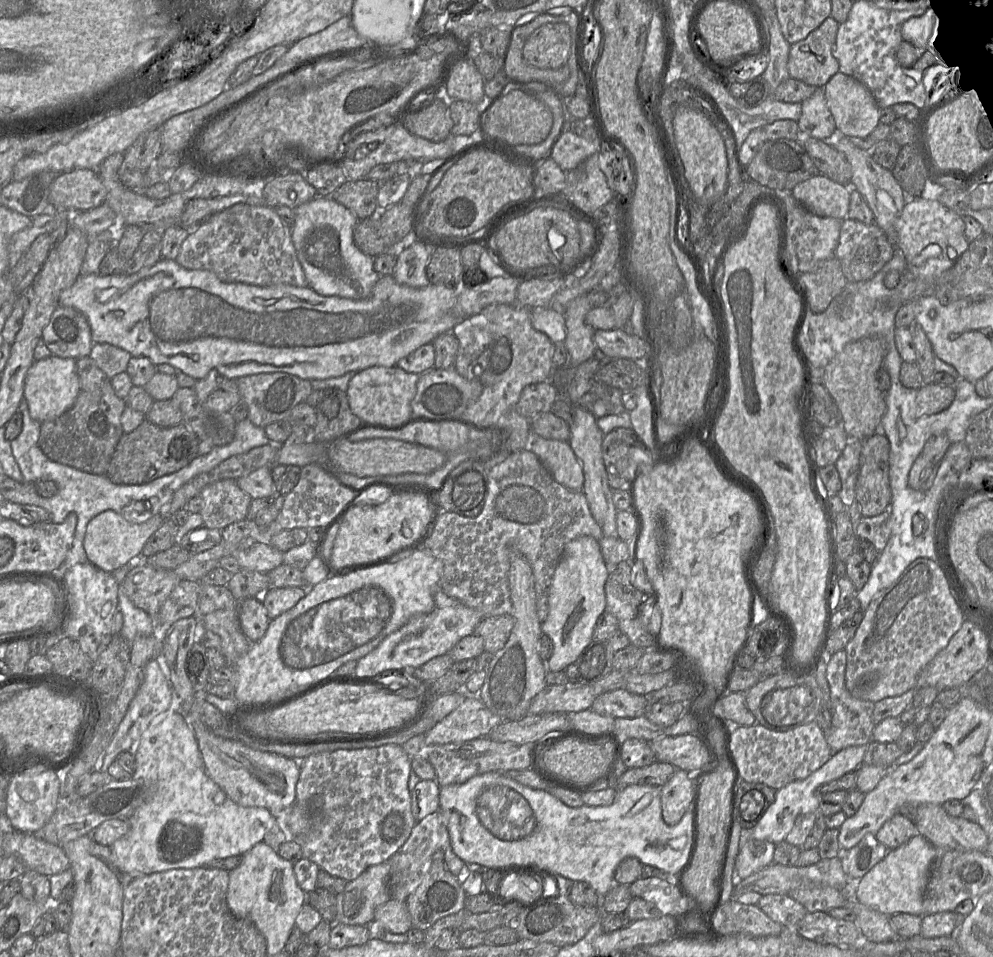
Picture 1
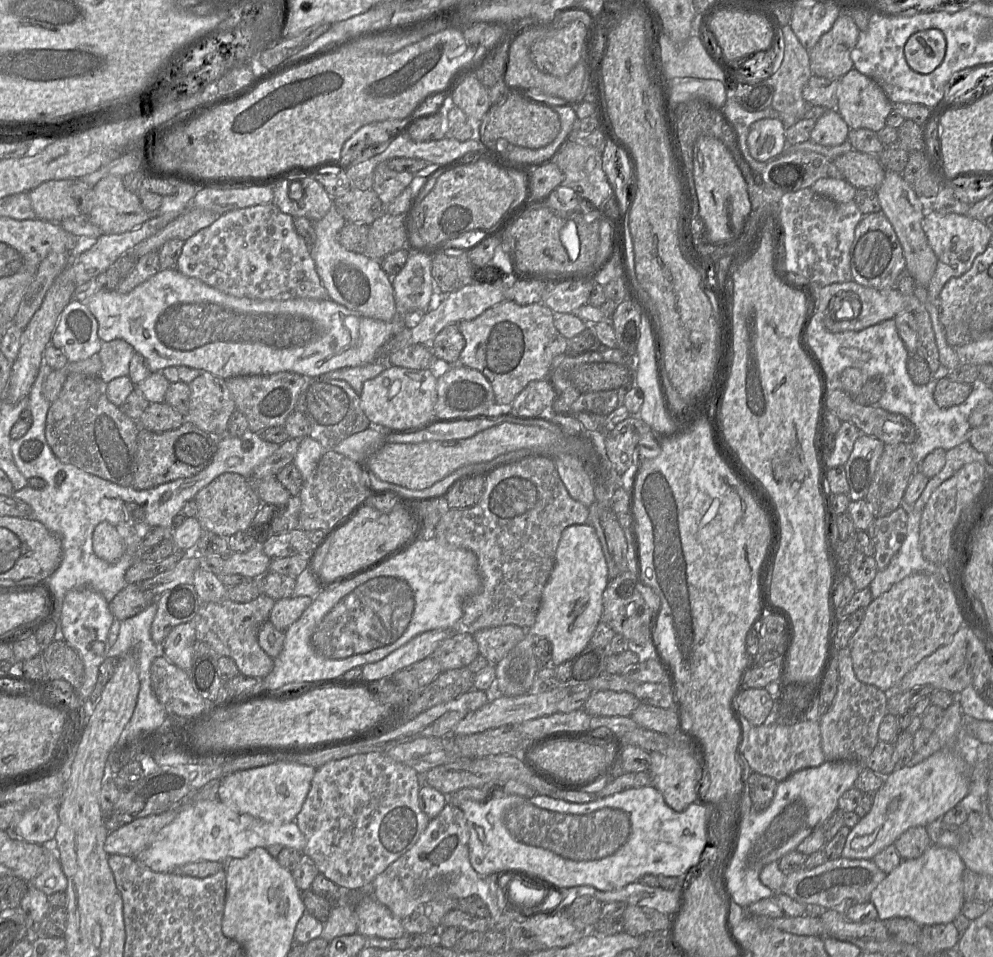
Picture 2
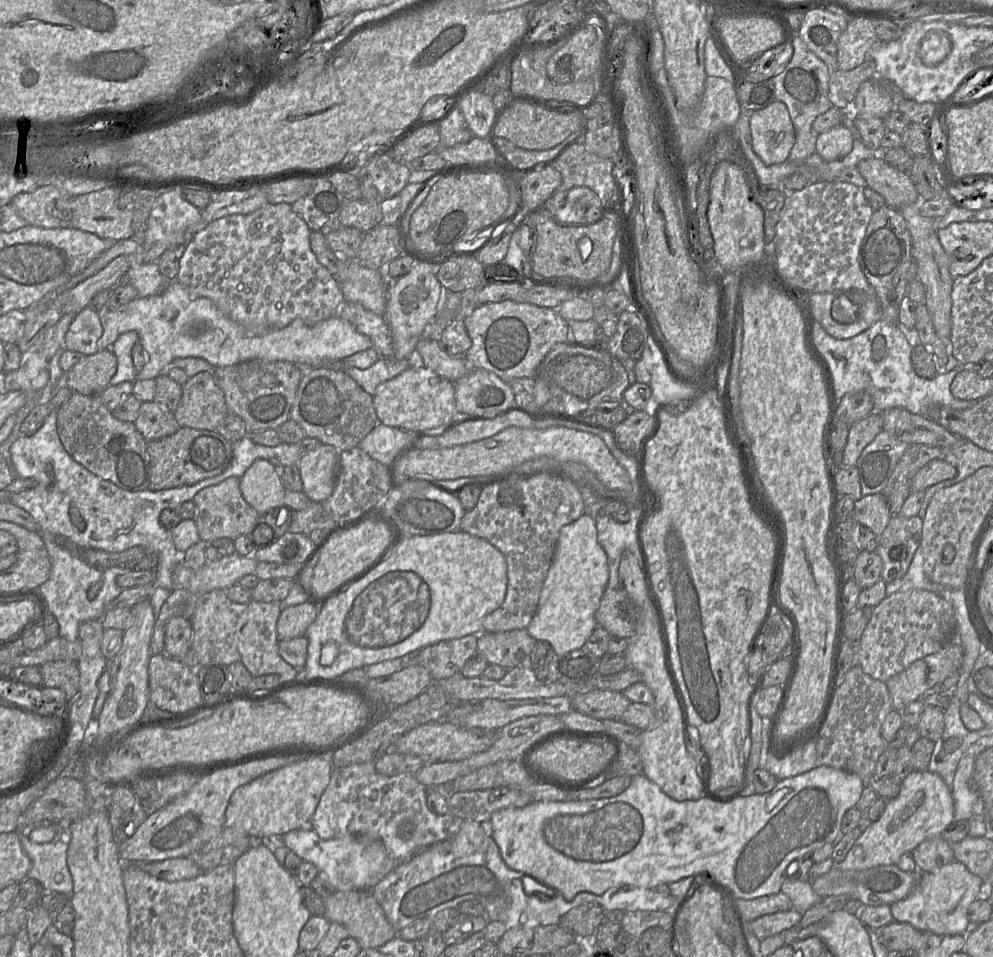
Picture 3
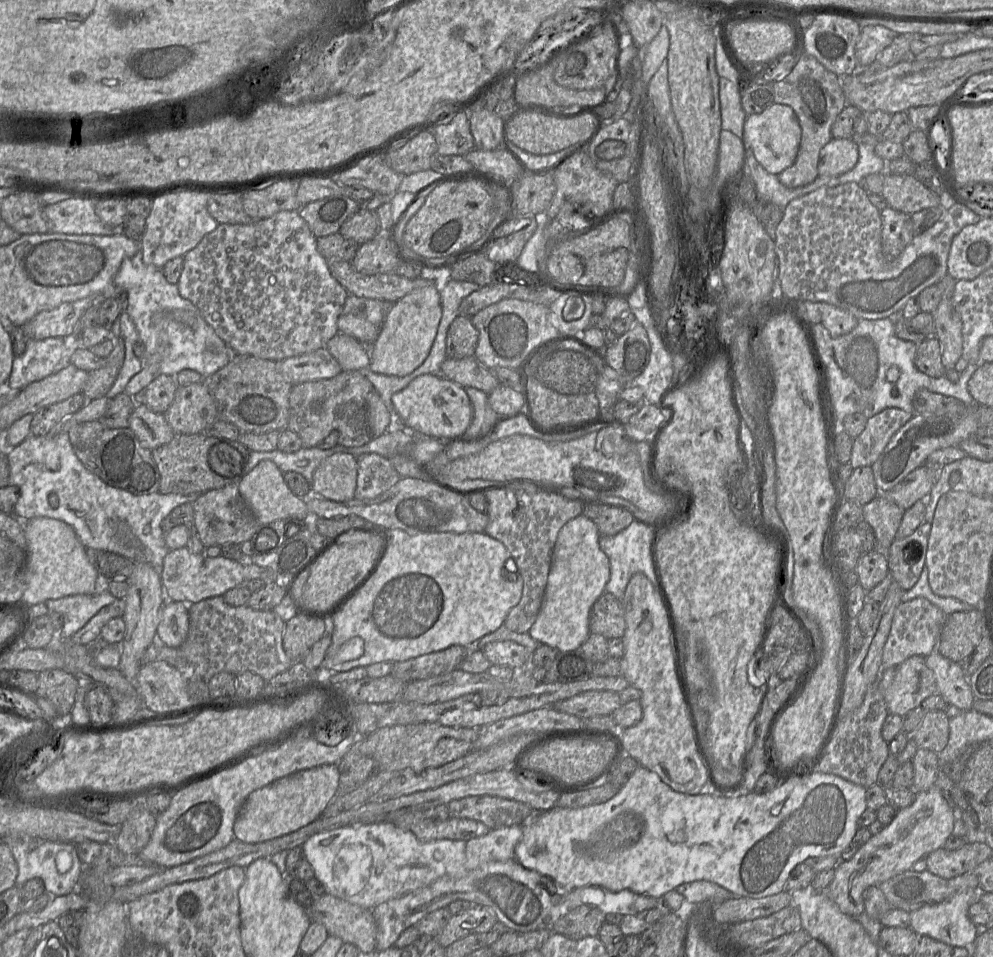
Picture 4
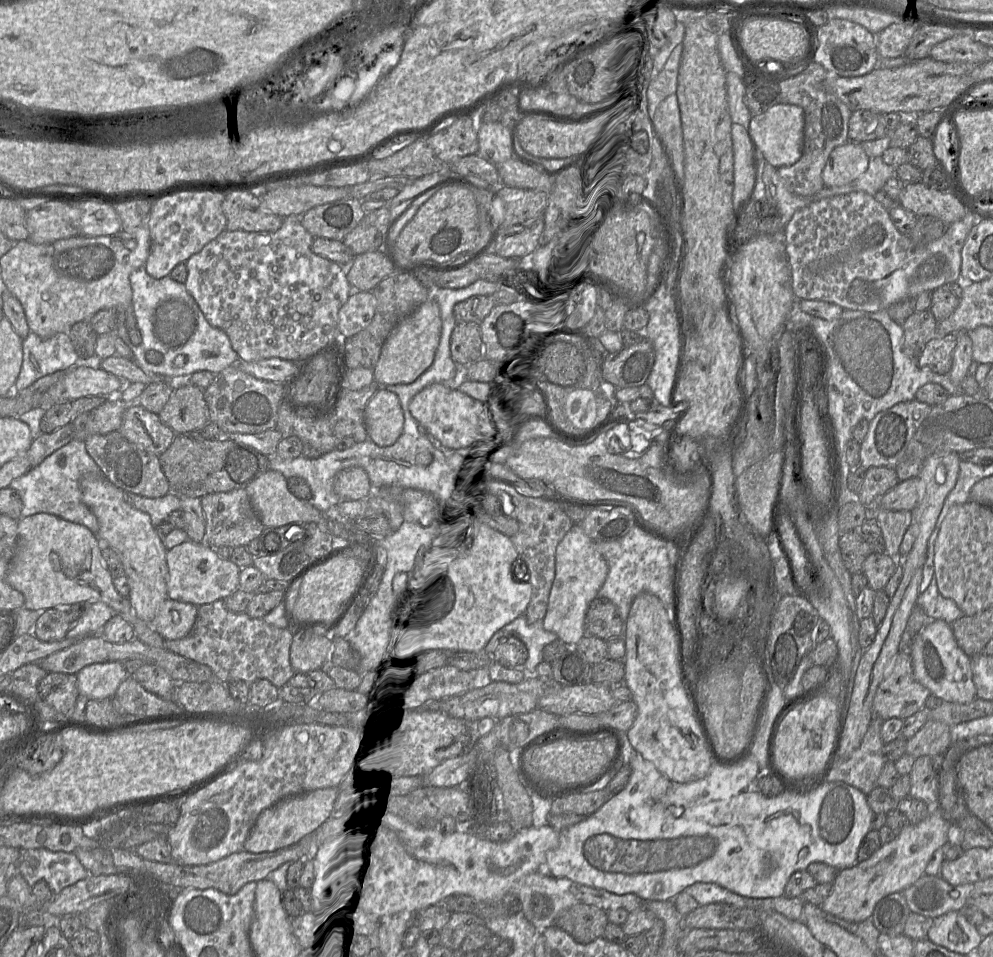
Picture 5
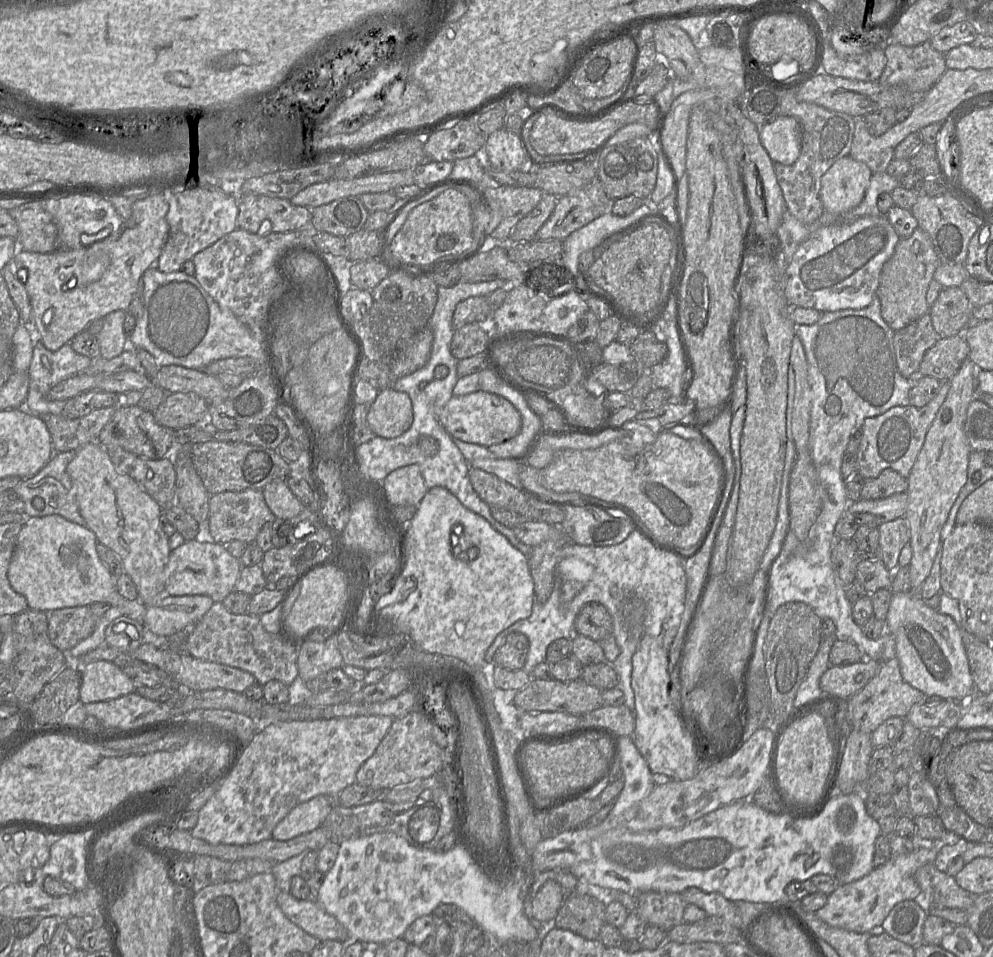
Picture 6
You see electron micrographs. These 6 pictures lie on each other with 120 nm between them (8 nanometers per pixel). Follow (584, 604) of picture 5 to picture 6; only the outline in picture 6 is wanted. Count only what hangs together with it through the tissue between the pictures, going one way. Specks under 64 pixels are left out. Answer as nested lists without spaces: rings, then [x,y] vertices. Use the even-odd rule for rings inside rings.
[[[575,558],[563,559],[557,567],[557,580],[564,601],[570,601],[574,595],[591,579],[593,568]]]

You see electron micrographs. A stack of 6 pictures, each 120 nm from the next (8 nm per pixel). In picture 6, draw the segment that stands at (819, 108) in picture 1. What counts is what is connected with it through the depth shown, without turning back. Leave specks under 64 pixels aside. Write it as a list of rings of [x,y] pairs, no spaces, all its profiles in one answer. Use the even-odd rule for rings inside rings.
[[[850,155],[837,160],[821,177],[820,198],[825,212],[840,215],[858,206],[873,172]]]

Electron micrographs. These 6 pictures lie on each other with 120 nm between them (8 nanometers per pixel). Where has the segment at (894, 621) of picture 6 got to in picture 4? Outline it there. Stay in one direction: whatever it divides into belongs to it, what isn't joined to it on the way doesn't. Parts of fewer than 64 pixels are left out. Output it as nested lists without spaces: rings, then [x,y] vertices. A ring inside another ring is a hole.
[[[937,649],[926,656],[925,660],[935,675],[938,693],[955,710],[971,710],[975,697],[969,684],[969,676],[965,675],[961,665],[945,658]]]

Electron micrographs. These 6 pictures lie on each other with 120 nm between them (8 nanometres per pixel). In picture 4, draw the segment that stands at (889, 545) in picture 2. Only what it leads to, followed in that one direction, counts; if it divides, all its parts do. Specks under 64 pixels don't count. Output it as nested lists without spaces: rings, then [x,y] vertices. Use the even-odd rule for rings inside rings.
[[[924,521],[911,535],[895,538],[887,550],[889,573],[904,591],[917,583],[925,568],[930,530],[931,522]]]

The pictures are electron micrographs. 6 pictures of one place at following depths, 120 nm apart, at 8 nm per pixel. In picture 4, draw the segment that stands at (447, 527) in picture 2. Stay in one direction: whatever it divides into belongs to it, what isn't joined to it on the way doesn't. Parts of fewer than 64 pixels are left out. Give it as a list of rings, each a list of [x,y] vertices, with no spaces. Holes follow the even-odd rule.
[[[490,487],[484,490],[484,495],[489,518],[484,532],[507,548],[511,565],[523,581],[521,599],[509,611],[503,625],[520,634],[528,633],[542,606],[558,533],[567,522],[582,514],[584,500],[569,500],[558,492],[527,492],[509,487]]]

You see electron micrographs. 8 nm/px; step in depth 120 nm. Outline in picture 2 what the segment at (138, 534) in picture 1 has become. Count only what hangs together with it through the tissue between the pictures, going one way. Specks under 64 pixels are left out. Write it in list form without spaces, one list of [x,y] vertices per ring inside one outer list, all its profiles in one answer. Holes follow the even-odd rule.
[[[99,523],[92,535],[93,551],[100,559],[114,563],[127,551],[127,546],[117,529],[110,523]]]

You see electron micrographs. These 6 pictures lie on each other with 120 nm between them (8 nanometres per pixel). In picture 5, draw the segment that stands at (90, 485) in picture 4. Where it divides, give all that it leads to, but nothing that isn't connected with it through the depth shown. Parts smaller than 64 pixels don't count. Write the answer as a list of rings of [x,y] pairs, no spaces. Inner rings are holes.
[[[72,439],[25,475],[14,479],[9,488],[16,490],[21,497],[22,517],[38,513],[52,514],[83,525],[97,536],[99,531],[97,518],[82,500],[80,480],[85,474],[103,476],[99,467],[87,453],[84,441]],[[169,492],[163,497],[146,498],[133,493],[125,493],[126,500],[136,509],[150,516],[153,527],[157,528],[174,510],[181,509],[181,497]]]

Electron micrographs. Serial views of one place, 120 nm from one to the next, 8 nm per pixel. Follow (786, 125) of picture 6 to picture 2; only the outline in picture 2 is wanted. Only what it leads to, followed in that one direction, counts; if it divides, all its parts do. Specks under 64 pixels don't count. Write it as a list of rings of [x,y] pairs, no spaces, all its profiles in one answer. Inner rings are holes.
[[[764,118],[754,122],[747,136],[751,156],[760,162],[768,162],[782,154],[788,146],[785,130],[780,118]]]

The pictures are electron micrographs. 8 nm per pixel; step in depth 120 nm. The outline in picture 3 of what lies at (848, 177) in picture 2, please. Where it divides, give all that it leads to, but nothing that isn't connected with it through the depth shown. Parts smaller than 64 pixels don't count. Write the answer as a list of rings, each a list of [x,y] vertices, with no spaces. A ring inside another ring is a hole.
[[[881,154],[861,160],[856,168],[866,180],[867,186],[883,196],[887,206],[902,209],[920,201],[909,174],[890,166]]]

